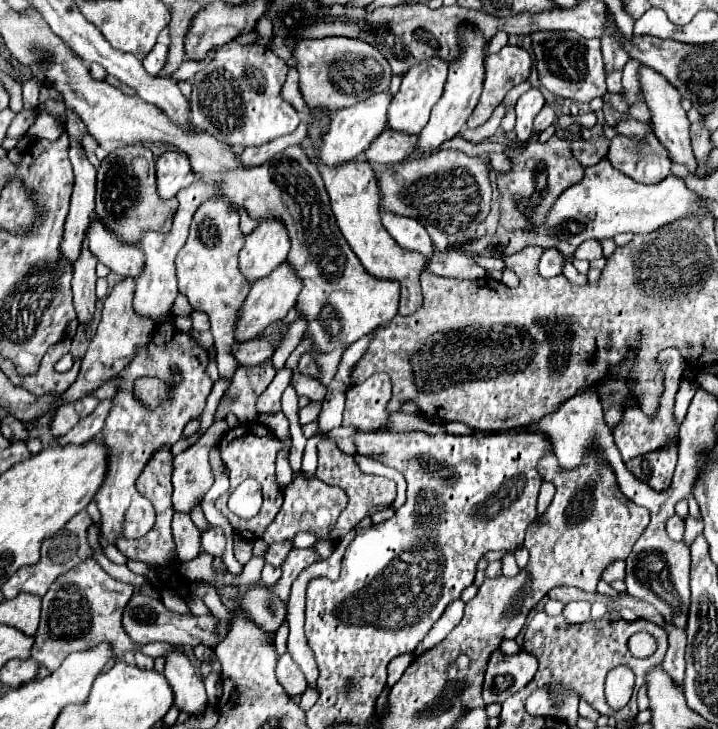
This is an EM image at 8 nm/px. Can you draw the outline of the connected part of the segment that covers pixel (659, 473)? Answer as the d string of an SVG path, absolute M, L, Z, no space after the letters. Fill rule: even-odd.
M671 446L667 450L657 450L627 462L627 468L633 476L649 484L653 490L663 492L669 488L673 470L677 464L677 450Z

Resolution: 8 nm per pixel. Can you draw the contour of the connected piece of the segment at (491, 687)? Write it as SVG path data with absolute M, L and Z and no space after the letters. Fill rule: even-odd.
M495 650L489 656L487 672L485 672L485 684L483 684L483 700L485 704L493 702L505 702L511 694L519 692L527 686L527 682L537 672L537 658L525 650L519 650L517 654L503 654L501 650Z

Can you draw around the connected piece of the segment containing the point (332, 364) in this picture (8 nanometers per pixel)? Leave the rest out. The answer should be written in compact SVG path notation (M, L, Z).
M343 346L343 348L335 348L333 352L329 352L329 354L319 354L319 352L311 352L313 354L313 358L317 360L317 364L319 364L319 368L321 368L321 380L323 380L323 386L327 386L331 380L333 380L333 376L335 376L335 372L337 372L337 366L339 366L339 358L341 358L341 354L343 354L343 350L345 350L347 346Z

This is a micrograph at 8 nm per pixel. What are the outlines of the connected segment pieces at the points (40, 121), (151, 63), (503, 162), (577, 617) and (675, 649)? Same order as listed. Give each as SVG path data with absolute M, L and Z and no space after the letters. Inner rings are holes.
M48 114L39 115L27 132L27 136L31 141L37 139L55 141L60 137L60 134L60 126L56 120Z
M155 44L155 48L143 58L143 66L151 76L157 76L159 70L163 68L167 58L167 46L165 44Z
M491 152L487 158L489 158L491 166L493 166L497 172L505 172L505 170L509 168L509 162L507 162L507 158L505 158L501 152Z
M571 602L565 606L563 616L571 622L585 622L591 614L591 602Z
M665 624L667 630L667 638L669 638L669 648L663 660L663 670L673 676L673 682L677 682L681 686L683 682L683 672L685 672L685 630L673 626L673 624Z

